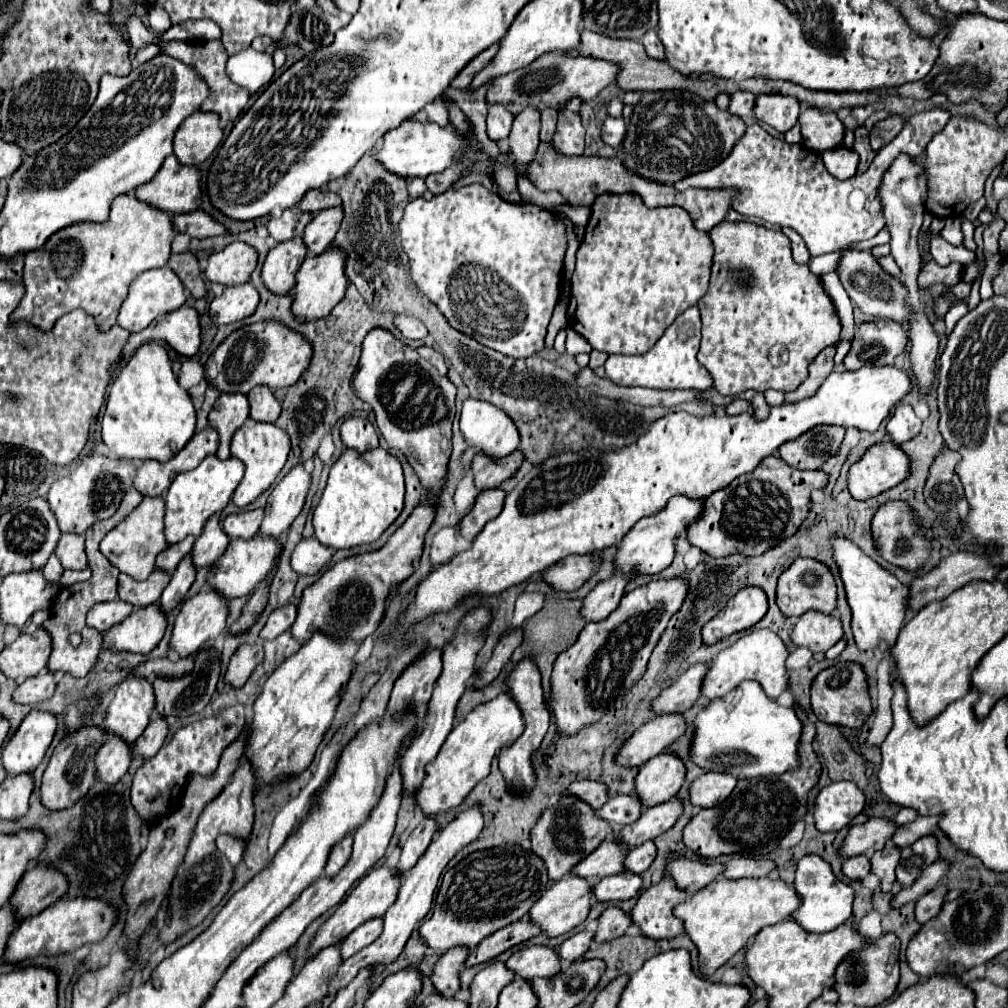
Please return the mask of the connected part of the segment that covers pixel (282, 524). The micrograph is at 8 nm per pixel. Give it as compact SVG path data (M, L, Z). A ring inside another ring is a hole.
M299 463L281 483L275 485L275 491L271 491L265 507L265 517L257 533L263 537L279 539L301 513L309 485L311 475L305 471L303 463Z

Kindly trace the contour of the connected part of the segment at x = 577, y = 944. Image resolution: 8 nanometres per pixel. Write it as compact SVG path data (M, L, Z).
M581 931L569 939L565 939L559 949L557 949L557 955L563 959L563 961L577 961L583 957L583 953L589 949L593 941L593 933L589 931Z

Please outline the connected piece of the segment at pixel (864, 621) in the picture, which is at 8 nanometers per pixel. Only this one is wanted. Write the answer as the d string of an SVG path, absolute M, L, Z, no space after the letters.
M831 537L833 561L839 569L845 597L851 607L851 629L859 649L875 649L881 641L887 641L889 647L895 645L895 639L905 625L907 603L903 603L903 595L907 595L907 587L893 577L889 571L879 567L869 555L865 555L855 543L845 537Z

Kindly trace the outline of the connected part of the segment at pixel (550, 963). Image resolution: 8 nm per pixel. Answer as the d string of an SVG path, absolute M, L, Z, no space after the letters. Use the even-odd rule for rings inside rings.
M531 945L521 951L515 951L505 963L507 969L511 969L517 977L529 983L535 977L551 979L561 971L561 959L555 955L555 949L543 945Z

